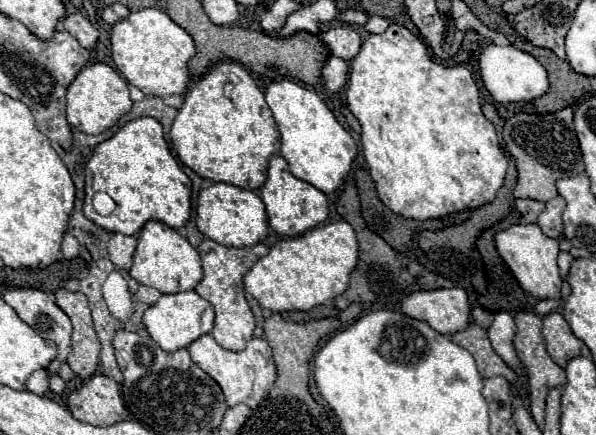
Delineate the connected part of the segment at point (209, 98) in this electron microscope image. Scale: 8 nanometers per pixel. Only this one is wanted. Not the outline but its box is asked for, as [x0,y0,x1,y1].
[170,62,280,192]

